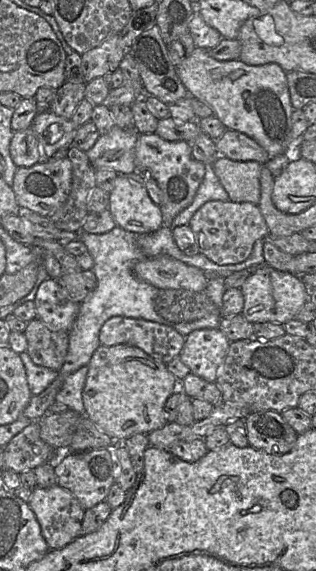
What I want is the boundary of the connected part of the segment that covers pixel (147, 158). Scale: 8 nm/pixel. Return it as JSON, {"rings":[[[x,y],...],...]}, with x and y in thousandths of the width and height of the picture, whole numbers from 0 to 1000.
{"rings":[[[494,233],[446,235],[427,256],[427,296],[468,299],[513,335],[516,396],[541,398],[547,384],[595,363],[646,312],[649,287],[614,278],[589,247],[519,245]]]}

